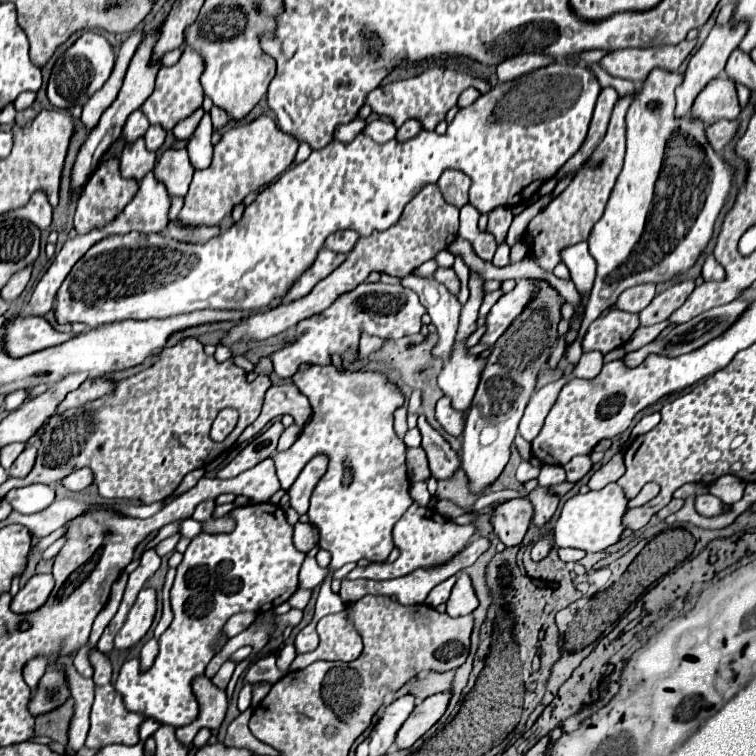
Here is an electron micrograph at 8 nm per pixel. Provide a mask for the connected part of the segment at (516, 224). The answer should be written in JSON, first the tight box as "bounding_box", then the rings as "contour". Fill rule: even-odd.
{"bounding_box":[506,193,552,247],"contour":[[[552,193],[541,196],[536,202],[526,207],[520,214],[513,218],[506,238],[510,247],[522,239],[530,220],[550,203],[551,195]]]}

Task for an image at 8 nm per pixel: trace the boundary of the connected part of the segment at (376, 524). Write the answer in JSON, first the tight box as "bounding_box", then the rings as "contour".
{"bounding_box":[272,366,414,654],"contour":[[[312,366],[306,372],[296,372],[290,380],[308,396],[312,418],[288,450],[272,456],[282,490],[290,488],[316,454],[328,456],[328,470],[312,492],[308,516],[320,532],[318,546],[328,550],[332,560],[318,590],[313,619],[294,641],[297,654],[303,654],[315,650],[319,644],[318,620],[344,610],[340,594],[330,590],[334,572],[362,558],[370,562],[386,560],[394,548],[392,528],[414,500],[408,494],[410,480],[404,464],[404,442],[392,428],[394,410],[404,404],[404,396],[394,384],[378,372],[338,372],[334,366]]]}

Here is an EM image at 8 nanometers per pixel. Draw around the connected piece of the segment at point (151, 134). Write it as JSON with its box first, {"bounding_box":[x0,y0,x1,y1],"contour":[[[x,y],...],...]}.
{"bounding_box":[144,124,166,152],"contour":[[[158,124],[150,126],[148,132],[144,134],[144,140],[146,140],[146,148],[150,148],[152,152],[156,152],[164,144],[164,140],[166,140],[166,130],[158,128]]]}

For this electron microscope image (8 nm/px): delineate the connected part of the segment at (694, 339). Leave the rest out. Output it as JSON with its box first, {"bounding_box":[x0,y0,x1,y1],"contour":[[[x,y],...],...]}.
{"bounding_box":[626,300,748,366],"contour":[[[734,300],[726,306],[716,306],[708,312],[698,314],[696,318],[678,324],[664,340],[658,342],[650,342],[644,348],[626,354],[626,362],[628,366],[638,366],[650,352],[664,352],[668,356],[674,354],[686,354],[692,352],[696,348],[700,348],[702,344],[710,342],[712,338],[720,336],[726,328],[730,328],[730,324],[736,322],[736,318],[746,310],[748,302],[744,300]]]}

